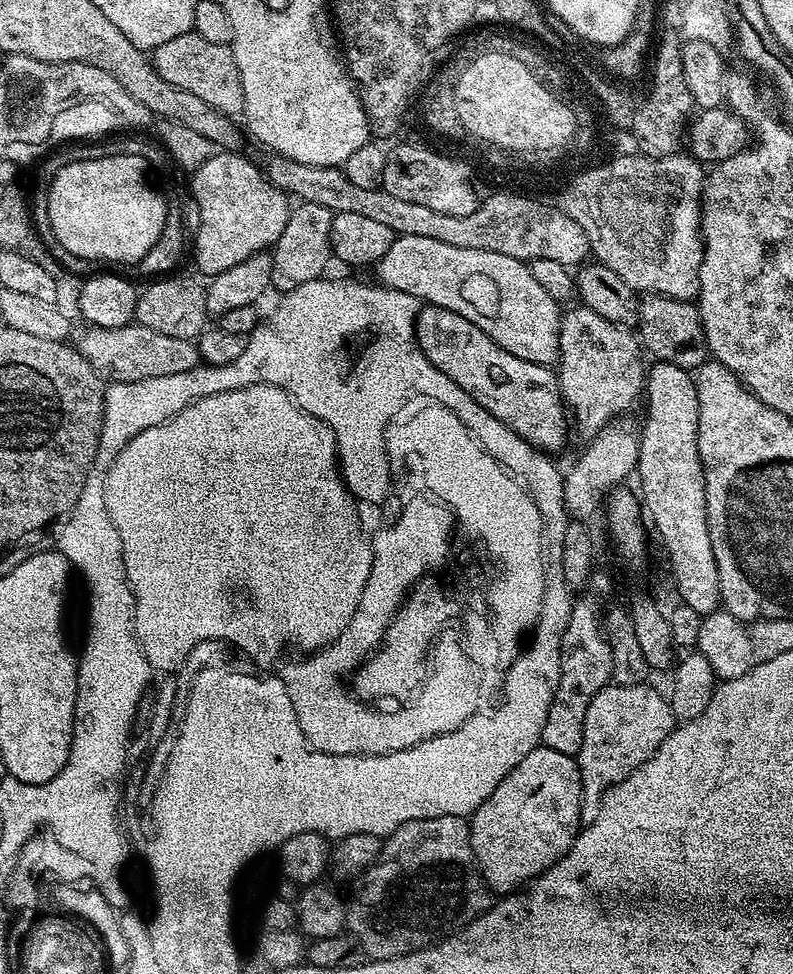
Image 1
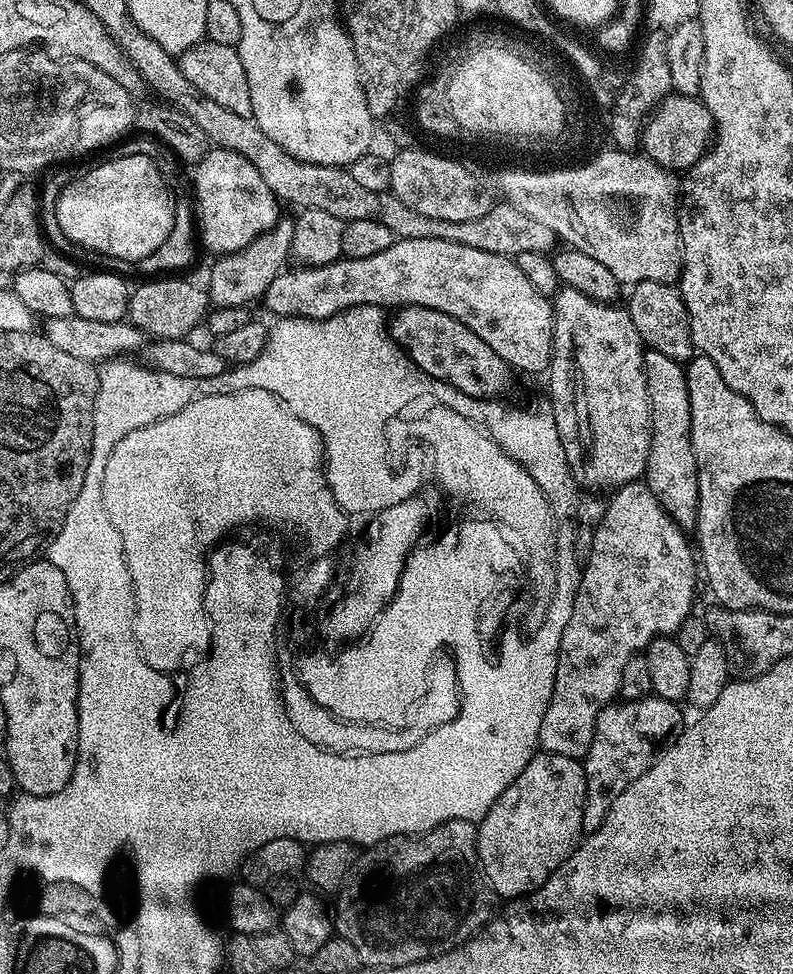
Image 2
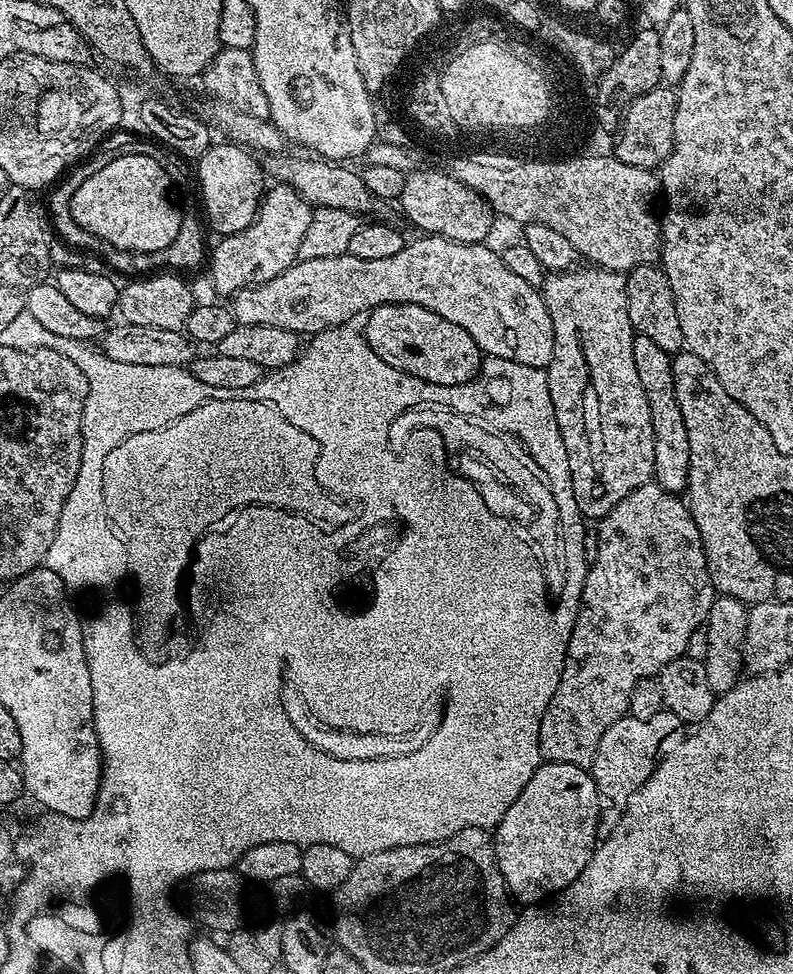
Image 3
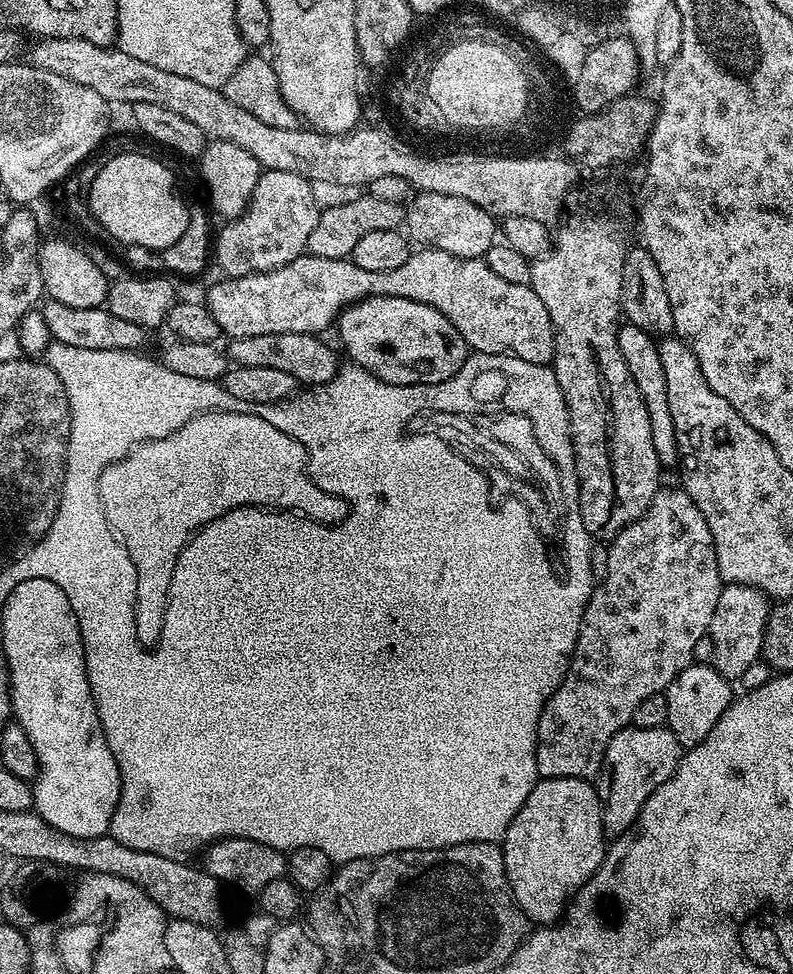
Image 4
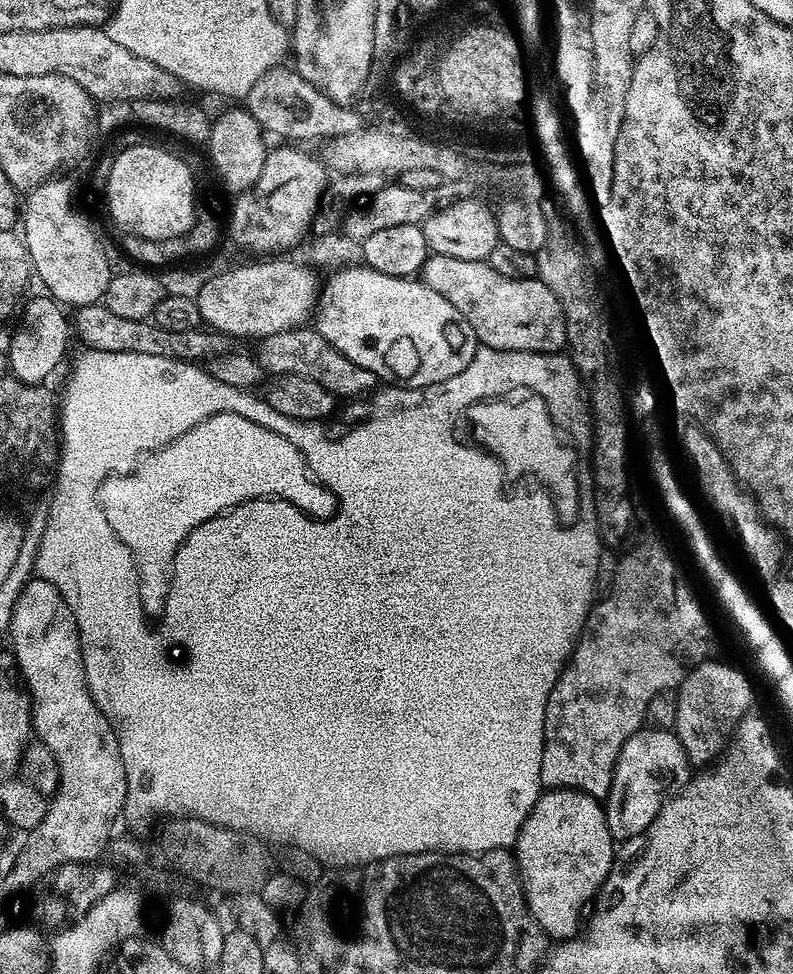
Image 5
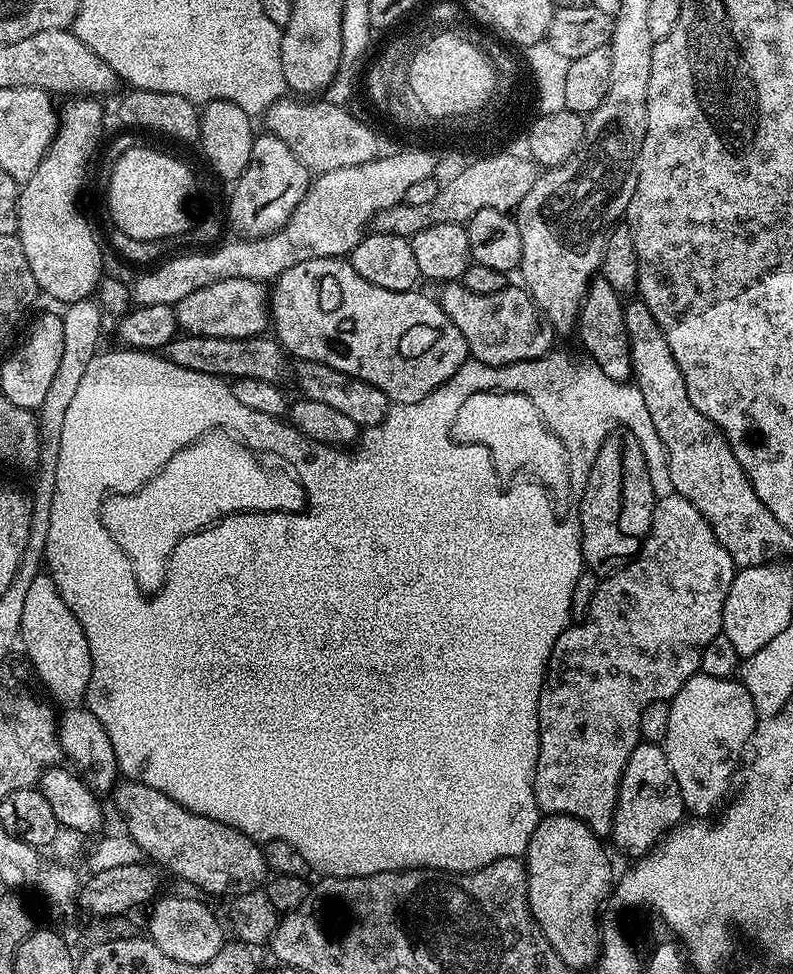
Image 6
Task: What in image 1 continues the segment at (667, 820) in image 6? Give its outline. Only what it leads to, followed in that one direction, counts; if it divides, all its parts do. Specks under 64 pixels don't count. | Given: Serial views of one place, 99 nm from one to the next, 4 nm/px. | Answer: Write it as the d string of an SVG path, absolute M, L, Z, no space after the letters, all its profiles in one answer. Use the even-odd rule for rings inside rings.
M610 682L590 702L586 710L586 722L582 726L582 746L576 756L576 765L580 767L580 781L582 782L582 798L580 799L580 822L581 825L594 822L598 818L598 810L602 798L608 788L612 788L622 778L626 778L646 758L650 758L666 742L666 738L671 734L674 727L671 707L668 705L668 697L663 691L661 693L656 688L651 688L651 683L642 684L617 684Z

